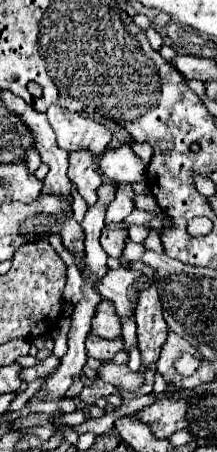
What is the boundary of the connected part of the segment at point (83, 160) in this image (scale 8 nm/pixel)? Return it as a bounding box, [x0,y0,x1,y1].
[68,150,102,206]

